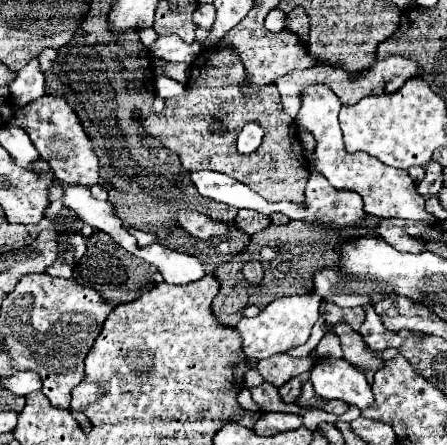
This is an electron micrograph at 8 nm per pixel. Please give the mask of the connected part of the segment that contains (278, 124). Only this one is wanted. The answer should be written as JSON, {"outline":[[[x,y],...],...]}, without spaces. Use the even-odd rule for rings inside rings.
{"outline":[[[205,48],[197,60],[191,64],[191,72],[189,72],[189,88],[185,92],[185,96],[181,98],[173,98],[173,100],[165,100],[165,110],[163,114],[151,114],[143,126],[145,132],[149,136],[155,136],[163,142],[163,146],[167,146],[169,150],[173,150],[183,168],[193,172],[193,170],[217,170],[223,172],[247,186],[251,186],[253,192],[257,192],[259,196],[263,196],[269,202],[303,202],[303,190],[309,178],[309,162],[305,160],[303,148],[299,146],[299,138],[297,138],[297,126],[293,122],[293,118],[289,118],[281,104],[279,104],[279,94],[277,94],[277,86],[269,84],[263,86],[257,94],[245,94],[245,68],[243,62],[227,52],[227,50],[211,50]],[[249,120],[257,120],[259,124],[265,126],[265,138],[263,138],[263,146],[257,148],[257,152],[253,154],[239,154],[235,148],[235,140],[243,128],[245,122]]]}

